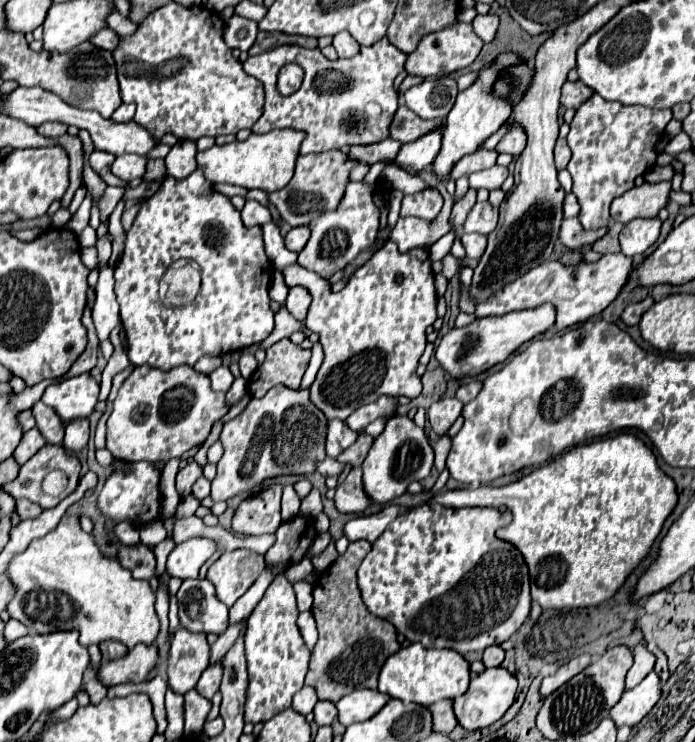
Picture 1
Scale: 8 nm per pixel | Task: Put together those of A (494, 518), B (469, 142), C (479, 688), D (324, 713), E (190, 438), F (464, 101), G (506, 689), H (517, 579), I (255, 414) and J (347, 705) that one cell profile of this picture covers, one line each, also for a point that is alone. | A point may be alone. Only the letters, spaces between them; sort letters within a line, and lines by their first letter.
A H
B F
C G
D
E
I
J

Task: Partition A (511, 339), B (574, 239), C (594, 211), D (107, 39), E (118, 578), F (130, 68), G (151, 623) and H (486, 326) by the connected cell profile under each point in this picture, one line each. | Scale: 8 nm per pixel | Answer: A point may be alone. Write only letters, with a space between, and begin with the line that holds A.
A H
B
C
D
E G
F

